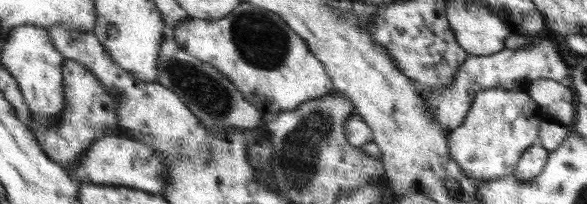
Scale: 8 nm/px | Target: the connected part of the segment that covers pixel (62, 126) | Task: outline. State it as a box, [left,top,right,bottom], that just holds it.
[30,59,120,169]

